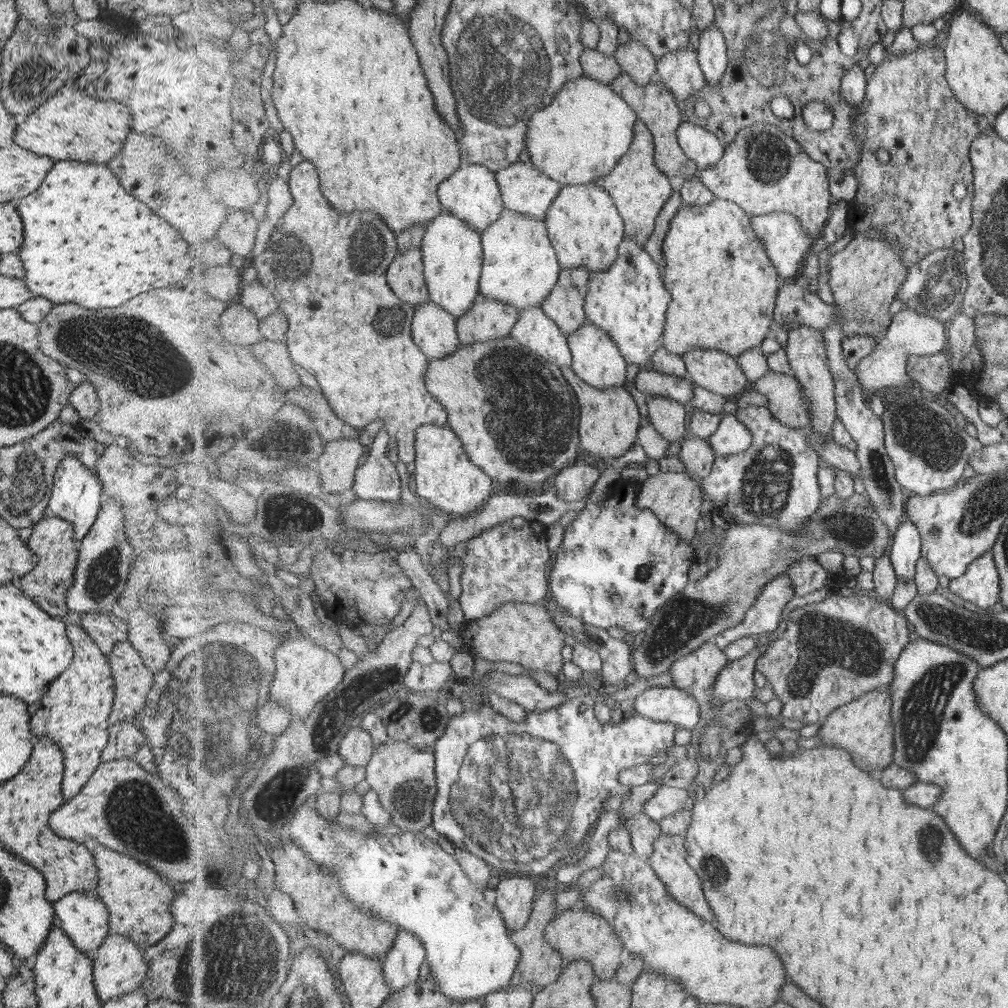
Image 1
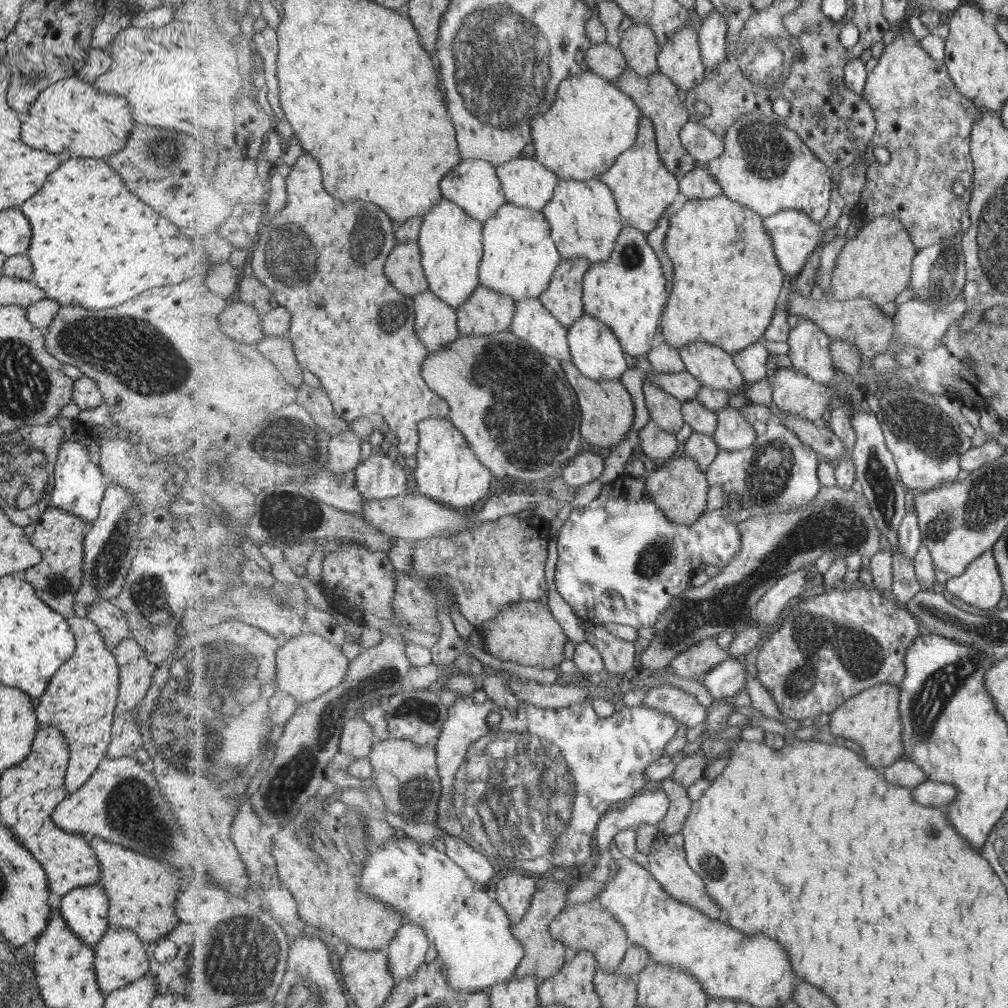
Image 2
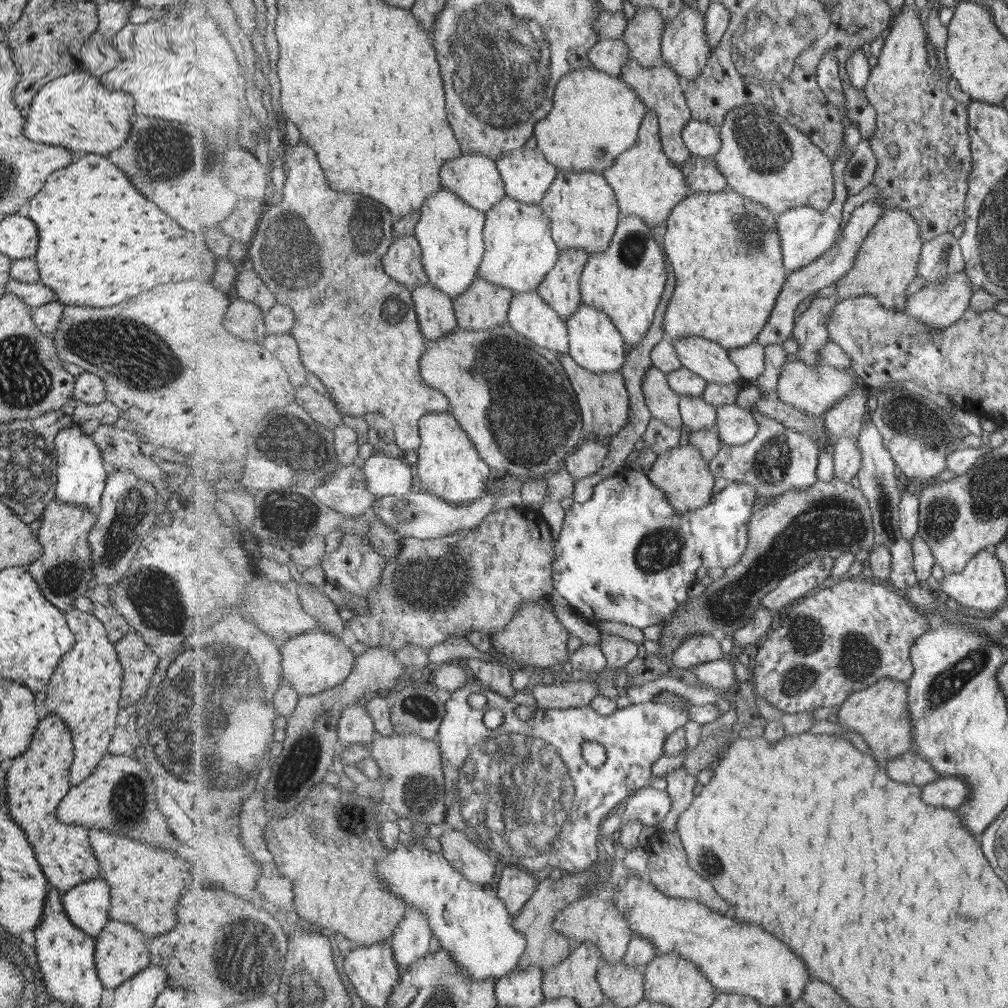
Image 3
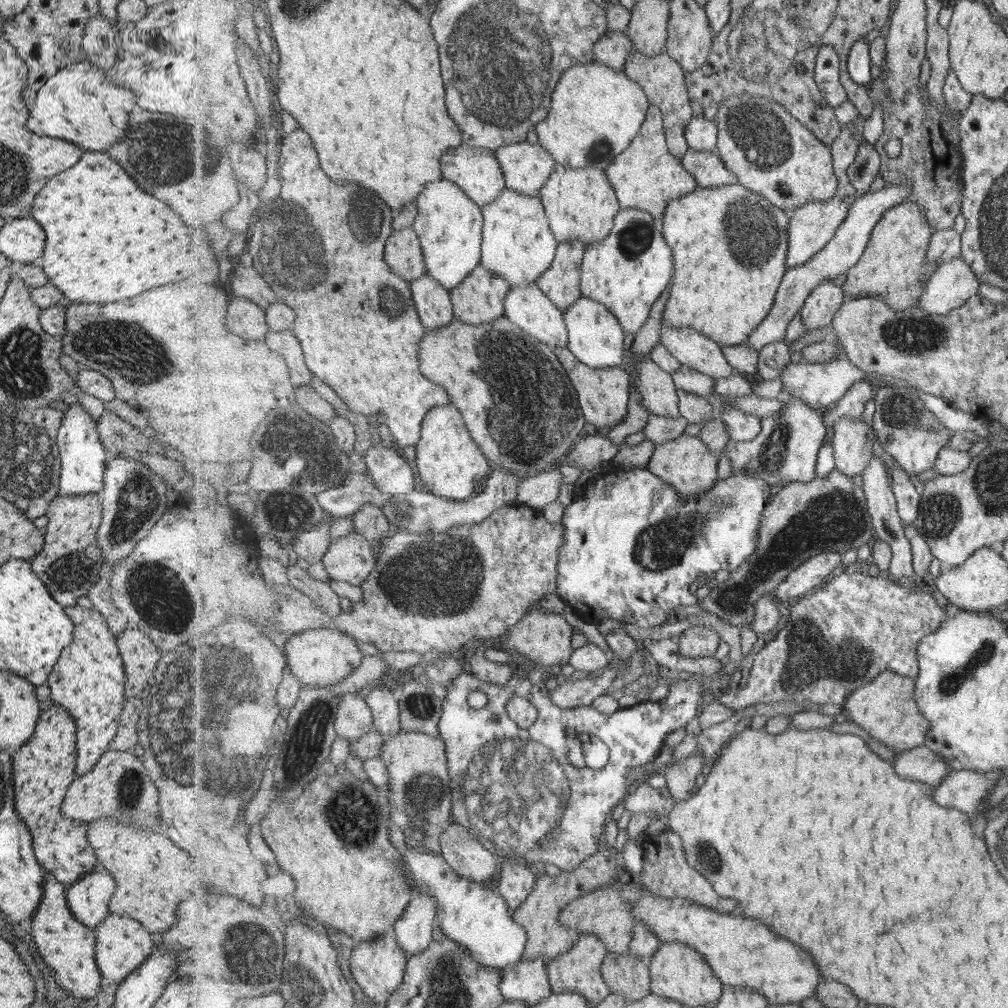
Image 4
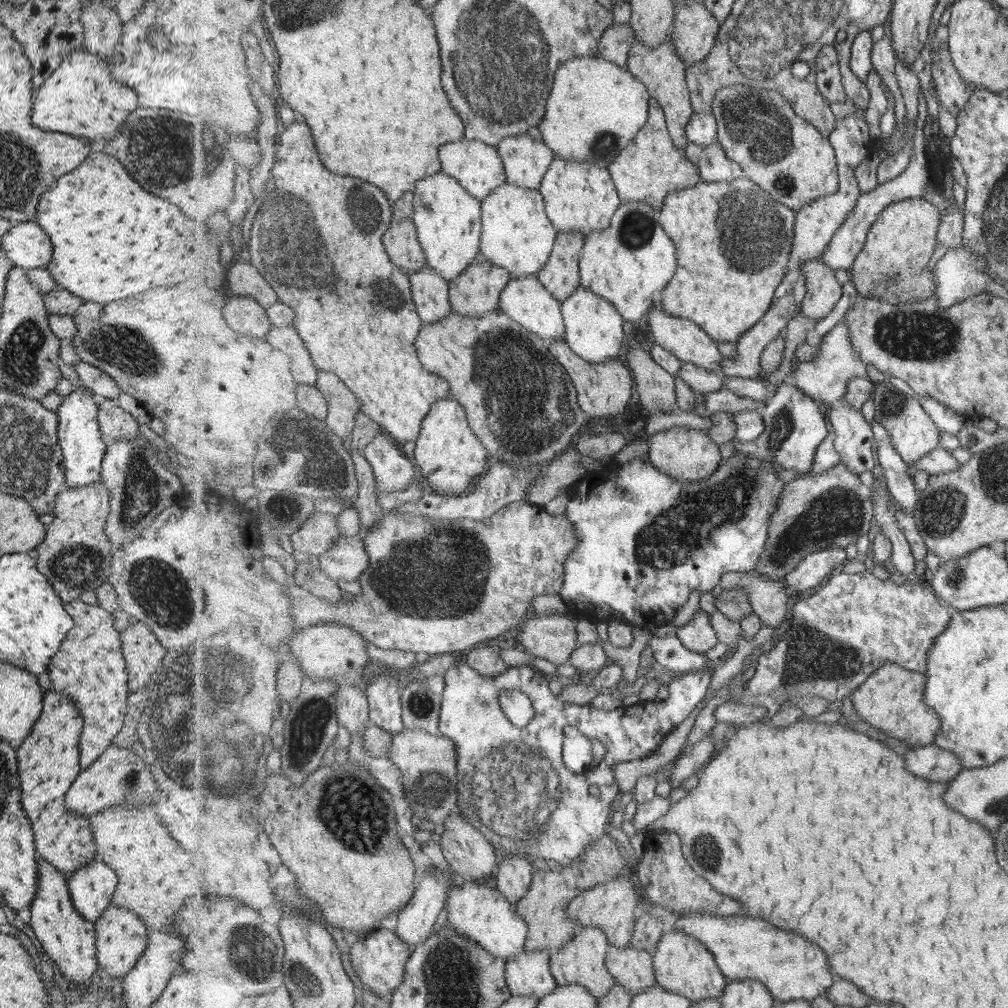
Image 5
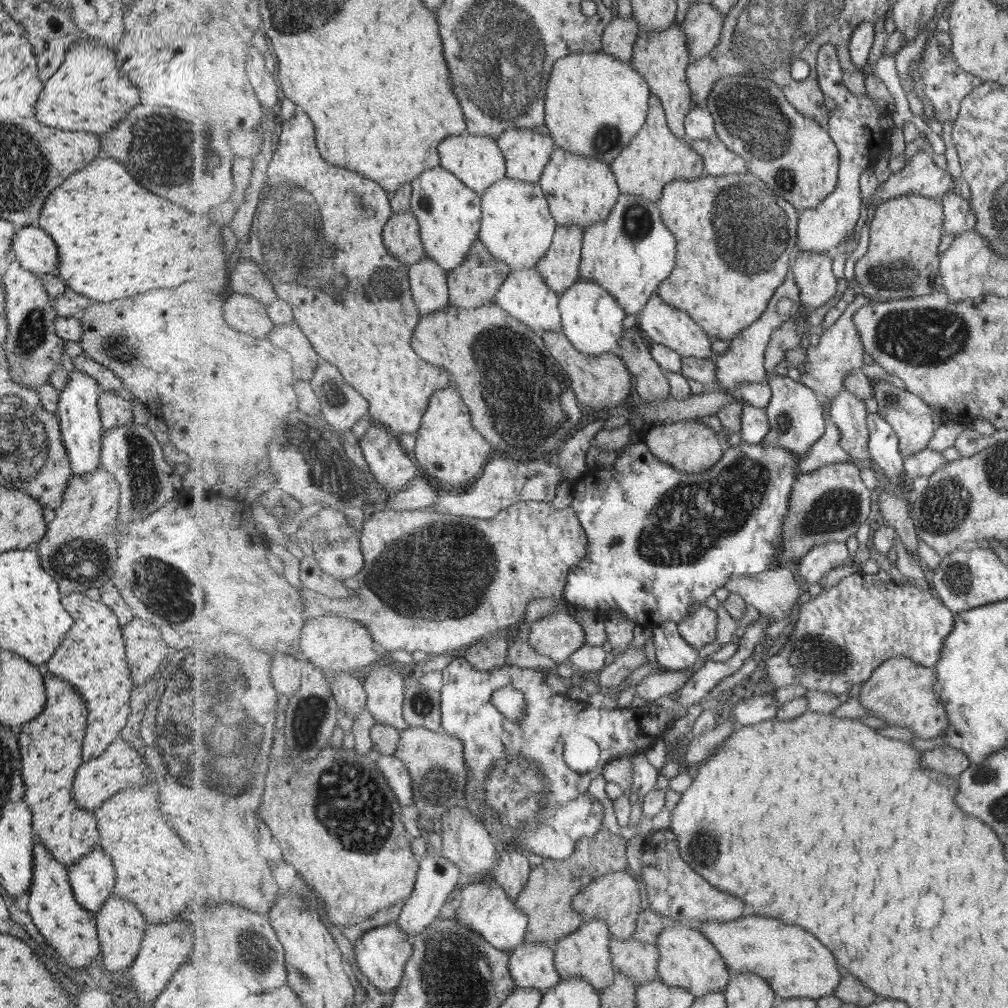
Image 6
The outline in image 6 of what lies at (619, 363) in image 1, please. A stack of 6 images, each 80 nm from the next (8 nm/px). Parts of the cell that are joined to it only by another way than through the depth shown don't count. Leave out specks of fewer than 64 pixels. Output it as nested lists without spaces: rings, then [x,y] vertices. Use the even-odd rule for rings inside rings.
[[[581,276],[575,286],[560,296],[560,311],[563,331],[577,350],[595,356],[609,351],[619,352],[626,312],[621,303],[603,286]]]

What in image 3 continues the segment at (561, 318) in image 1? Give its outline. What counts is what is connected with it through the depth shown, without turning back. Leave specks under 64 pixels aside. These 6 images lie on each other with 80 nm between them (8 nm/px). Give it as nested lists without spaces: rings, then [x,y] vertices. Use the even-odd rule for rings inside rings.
[[[583,249],[560,251],[553,270],[538,292],[566,322],[582,305],[581,280],[590,254]]]

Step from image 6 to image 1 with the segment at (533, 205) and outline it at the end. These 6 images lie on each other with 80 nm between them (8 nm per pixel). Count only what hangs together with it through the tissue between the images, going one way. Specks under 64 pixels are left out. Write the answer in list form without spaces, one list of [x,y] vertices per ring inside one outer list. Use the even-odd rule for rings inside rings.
[[[505,208],[501,218],[484,230],[482,242],[484,267],[480,293],[483,296],[511,303],[520,312],[529,307],[541,307],[542,302],[553,294],[563,268],[545,221]]]

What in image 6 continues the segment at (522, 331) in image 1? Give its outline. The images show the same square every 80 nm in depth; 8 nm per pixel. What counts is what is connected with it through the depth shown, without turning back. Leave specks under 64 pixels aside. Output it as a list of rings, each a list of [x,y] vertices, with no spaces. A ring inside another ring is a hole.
[[[538,267],[516,270],[508,274],[508,280],[501,286],[495,302],[501,308],[508,310],[522,323],[528,324],[536,332],[561,331],[563,330],[562,314],[560,311],[560,295],[553,291]]]

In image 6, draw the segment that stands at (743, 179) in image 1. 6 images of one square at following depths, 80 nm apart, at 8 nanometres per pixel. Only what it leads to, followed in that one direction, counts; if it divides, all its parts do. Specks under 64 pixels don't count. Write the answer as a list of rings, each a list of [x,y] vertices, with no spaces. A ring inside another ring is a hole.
[[[751,70],[735,76],[725,75],[725,78],[713,85],[707,108],[716,119],[717,137],[737,156],[745,158],[749,163],[749,170],[763,180],[776,195],[793,203],[797,211],[815,209],[815,206],[819,206],[835,192],[840,181],[840,148],[832,134],[829,134],[828,128],[814,118],[805,116],[776,82],[761,78],[757,80]]]

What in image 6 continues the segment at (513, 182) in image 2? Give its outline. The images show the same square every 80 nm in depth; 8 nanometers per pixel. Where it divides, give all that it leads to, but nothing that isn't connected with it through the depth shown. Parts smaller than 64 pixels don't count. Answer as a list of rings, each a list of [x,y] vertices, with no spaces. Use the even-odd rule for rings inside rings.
[[[525,127],[504,130],[497,141],[505,156],[507,177],[529,184],[540,183],[557,148],[551,134]]]

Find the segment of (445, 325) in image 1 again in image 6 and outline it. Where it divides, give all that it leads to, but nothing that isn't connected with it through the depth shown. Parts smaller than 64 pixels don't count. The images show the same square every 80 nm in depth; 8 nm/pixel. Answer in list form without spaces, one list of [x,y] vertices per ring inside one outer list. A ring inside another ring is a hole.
[[[427,256],[410,266],[410,286],[414,302],[423,316],[450,304],[447,270],[434,258]]]

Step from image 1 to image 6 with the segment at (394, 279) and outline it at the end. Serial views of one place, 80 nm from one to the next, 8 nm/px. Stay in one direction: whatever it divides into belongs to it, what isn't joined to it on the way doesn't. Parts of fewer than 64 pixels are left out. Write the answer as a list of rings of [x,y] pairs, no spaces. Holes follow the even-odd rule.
[[[411,211],[394,214],[387,222],[382,237],[389,252],[405,265],[415,265],[427,257],[420,223]]]

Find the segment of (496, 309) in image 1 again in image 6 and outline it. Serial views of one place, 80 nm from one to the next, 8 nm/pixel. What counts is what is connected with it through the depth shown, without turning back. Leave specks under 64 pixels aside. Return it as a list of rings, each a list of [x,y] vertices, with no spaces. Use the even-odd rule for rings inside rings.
[[[479,238],[476,240],[472,252],[455,270],[448,273],[448,286],[450,291],[450,304],[466,309],[476,309],[480,306],[493,303],[497,294],[501,290],[501,286],[508,280],[508,274],[511,267],[508,263],[497,258],[484,245]]]

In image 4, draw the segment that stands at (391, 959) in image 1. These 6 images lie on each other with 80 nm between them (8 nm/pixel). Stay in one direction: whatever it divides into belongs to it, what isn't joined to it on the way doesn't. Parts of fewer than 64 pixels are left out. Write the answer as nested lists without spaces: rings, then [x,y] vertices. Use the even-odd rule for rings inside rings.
[[[418,893],[403,916],[394,925],[392,933],[411,958],[429,948],[433,937],[438,934],[435,917],[438,913],[438,902],[433,895]]]

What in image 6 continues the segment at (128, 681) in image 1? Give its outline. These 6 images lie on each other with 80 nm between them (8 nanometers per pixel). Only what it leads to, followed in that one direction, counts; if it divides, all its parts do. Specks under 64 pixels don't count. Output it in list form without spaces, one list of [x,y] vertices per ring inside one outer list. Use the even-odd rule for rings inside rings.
[[[131,620],[121,628],[126,662],[130,671],[130,677],[135,685],[143,685],[149,676],[152,676],[162,666],[165,659],[165,644],[161,636],[157,634],[157,628],[152,622],[146,620]]]

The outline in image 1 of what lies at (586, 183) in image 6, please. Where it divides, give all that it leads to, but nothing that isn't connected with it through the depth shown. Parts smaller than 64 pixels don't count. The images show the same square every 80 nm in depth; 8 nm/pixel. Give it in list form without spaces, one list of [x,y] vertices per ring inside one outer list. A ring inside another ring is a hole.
[[[595,182],[564,186],[552,202],[545,222],[560,265],[565,269],[589,267],[593,273],[609,270],[617,260],[618,248],[626,237],[626,225],[612,194]]]

